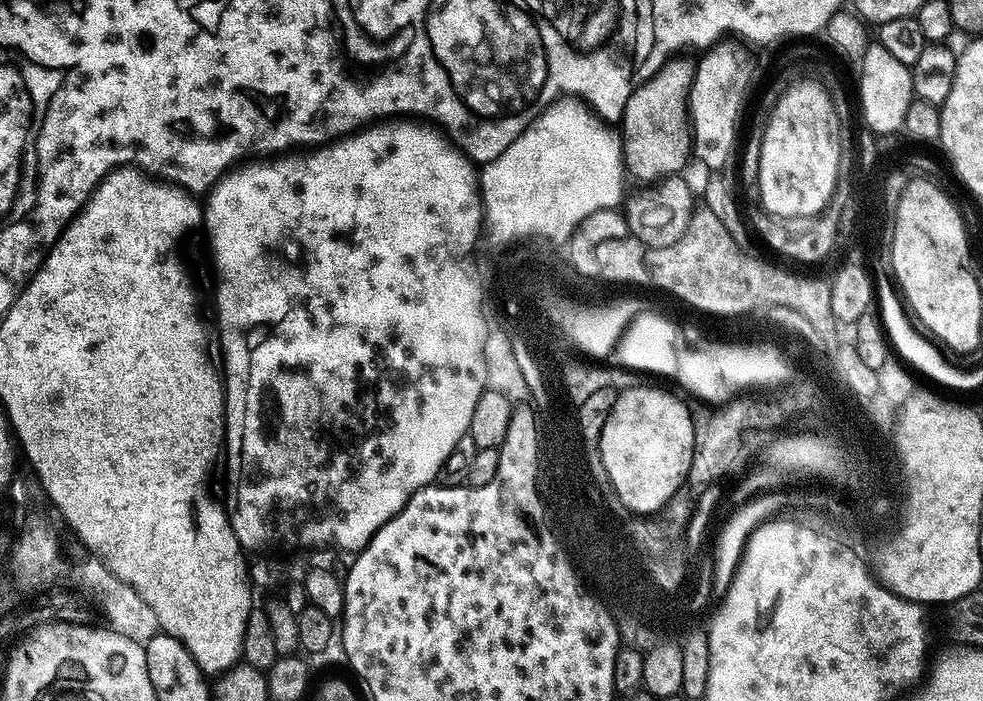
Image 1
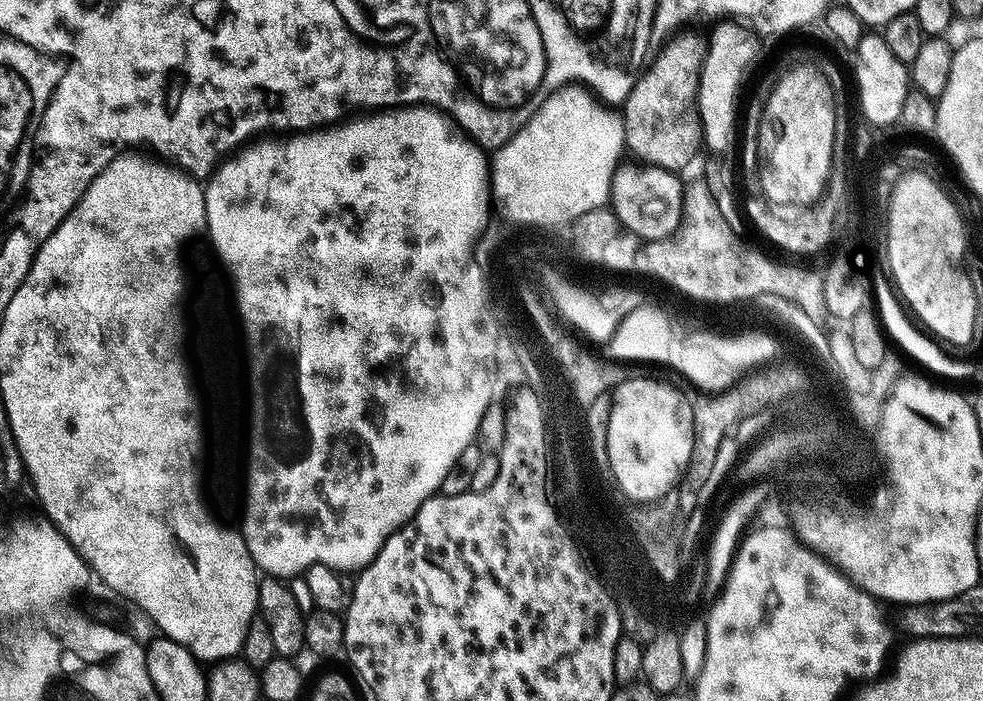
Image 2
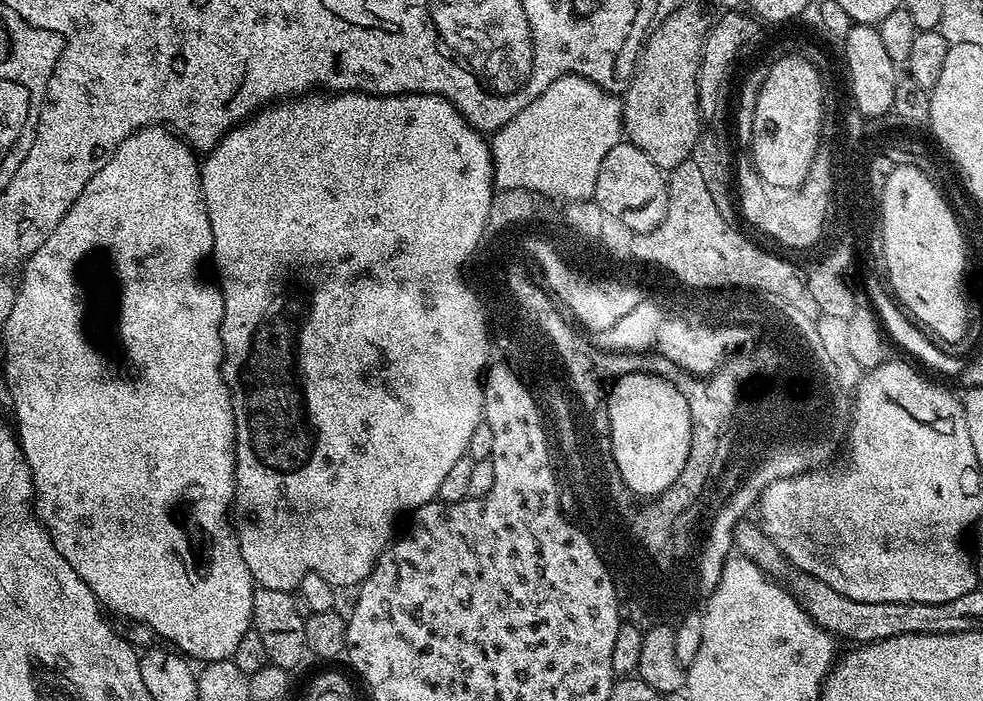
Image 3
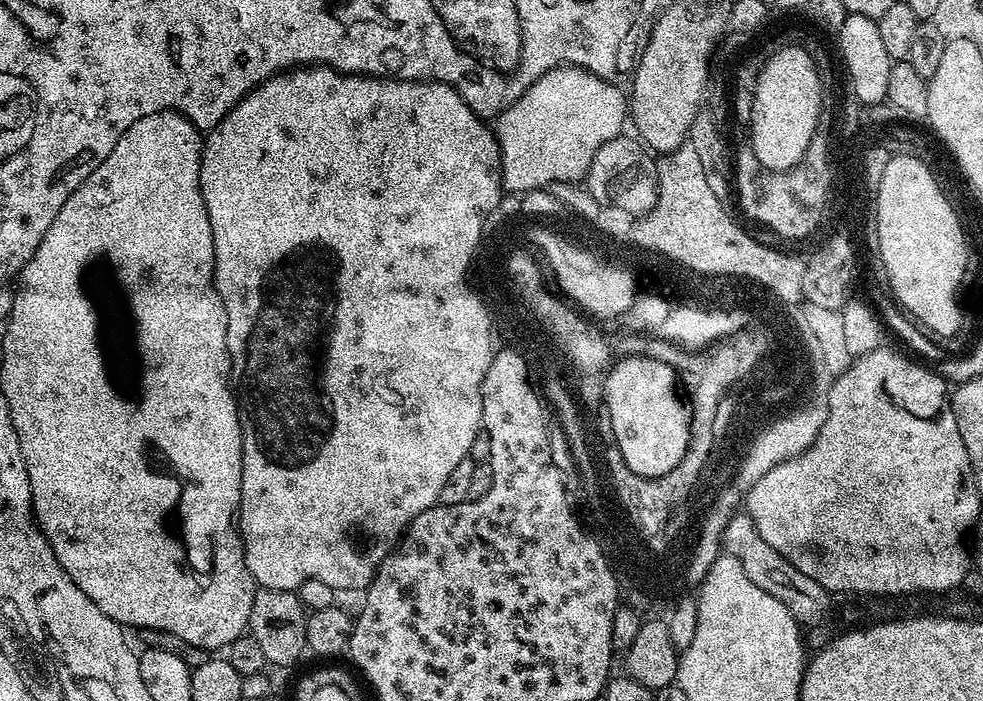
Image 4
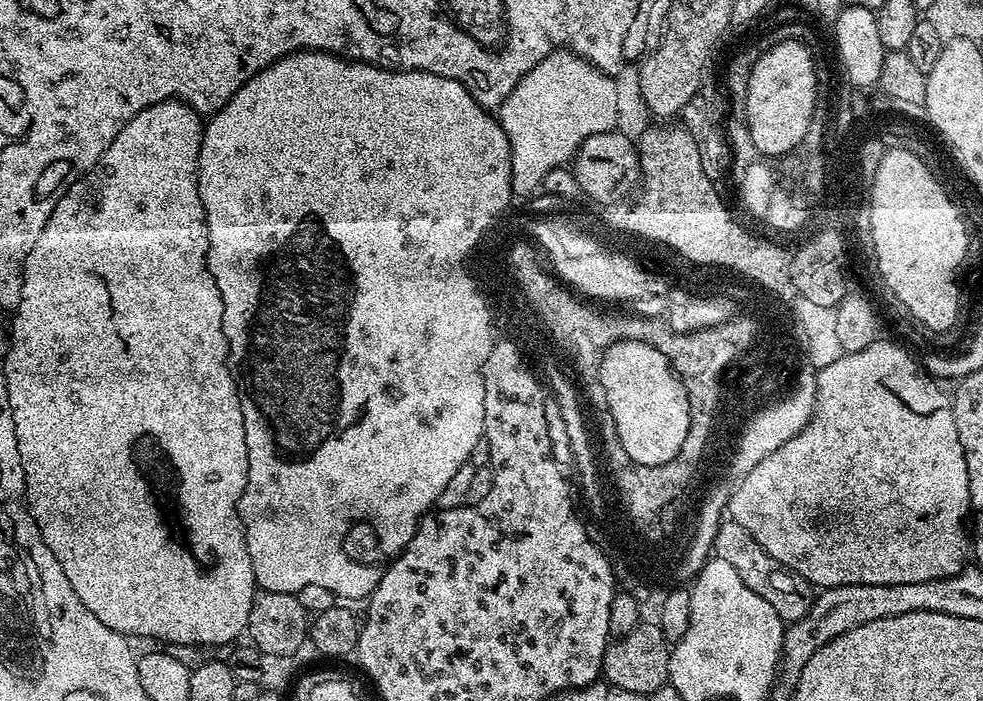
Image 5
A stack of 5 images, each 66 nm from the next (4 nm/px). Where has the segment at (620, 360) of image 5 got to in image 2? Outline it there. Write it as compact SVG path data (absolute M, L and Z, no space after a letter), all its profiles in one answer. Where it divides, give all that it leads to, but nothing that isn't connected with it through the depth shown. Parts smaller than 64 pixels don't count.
M648 376L626 378L618 387L612 389L612 409L609 414L606 446L610 470L617 486L635 502L653 502L667 496L680 484L691 462L692 449L696 443L696 429L693 425L693 409L690 400L680 392L675 392L660 380Z

